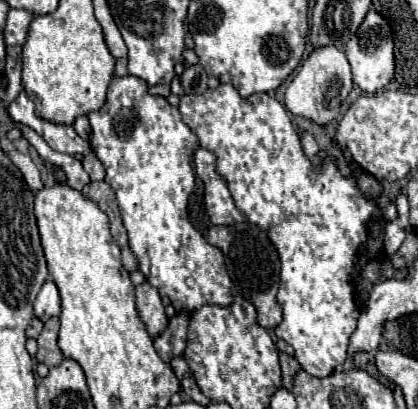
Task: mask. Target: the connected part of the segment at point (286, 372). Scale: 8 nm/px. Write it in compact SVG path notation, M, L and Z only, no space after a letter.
M280 353L280 367L282 367L282 385L284 385L284 389L290 391L294 375L300 371L300 363L294 357Z

